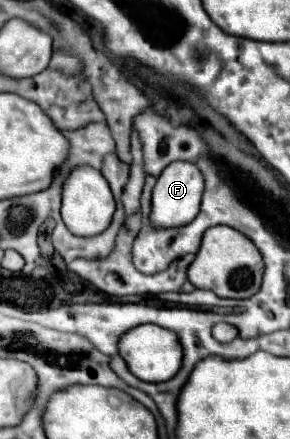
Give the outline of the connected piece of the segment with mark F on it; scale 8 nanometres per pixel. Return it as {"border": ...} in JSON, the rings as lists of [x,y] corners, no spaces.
{"border":[[[191,162],[169,164],[161,172],[161,176],[157,178],[157,184],[153,188],[149,222],[153,222],[153,226],[161,226],[161,228],[187,226],[197,216],[197,210],[201,204],[201,194],[203,194],[203,176],[195,164],[191,164]]]}

